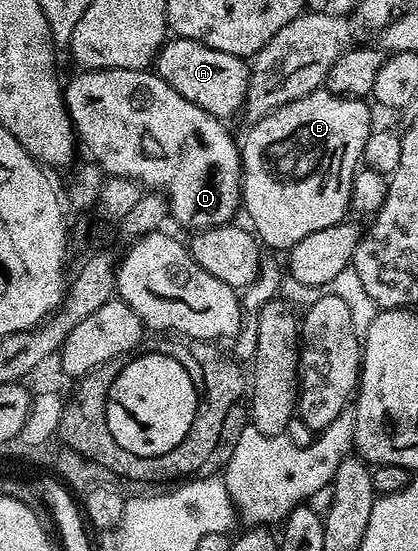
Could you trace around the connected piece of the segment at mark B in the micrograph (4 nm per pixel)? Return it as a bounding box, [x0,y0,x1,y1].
[240,88,372,251]

